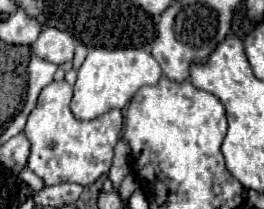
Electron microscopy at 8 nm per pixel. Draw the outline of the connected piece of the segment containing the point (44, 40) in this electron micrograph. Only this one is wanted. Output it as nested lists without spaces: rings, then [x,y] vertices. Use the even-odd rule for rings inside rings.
[[[46,28],[40,32],[36,42],[32,44],[32,52],[42,60],[62,64],[72,60],[74,40],[68,32],[62,32],[58,28]]]

